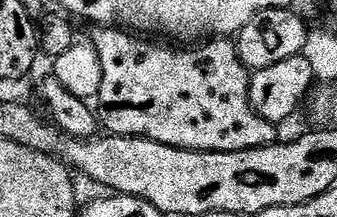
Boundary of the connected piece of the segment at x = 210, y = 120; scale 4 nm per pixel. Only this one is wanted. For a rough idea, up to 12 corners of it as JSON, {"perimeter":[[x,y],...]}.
{"perimeter":[[90,41],[109,135],[209,154],[277,141],[235,41]]}

